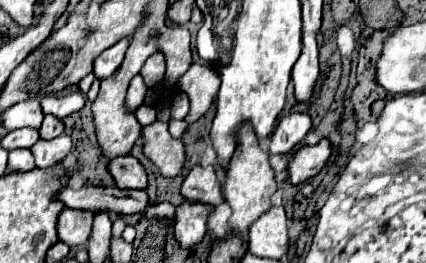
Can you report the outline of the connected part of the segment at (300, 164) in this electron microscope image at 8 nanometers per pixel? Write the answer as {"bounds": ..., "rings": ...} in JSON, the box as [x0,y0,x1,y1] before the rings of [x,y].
{"bounds":[286,139,330,185],"rings":[[[322,139],[314,147],[300,147],[292,159],[288,161],[286,173],[288,173],[288,183],[298,185],[304,183],[306,179],[314,177],[320,173],[320,169],[326,165],[330,157],[330,143]]]}

